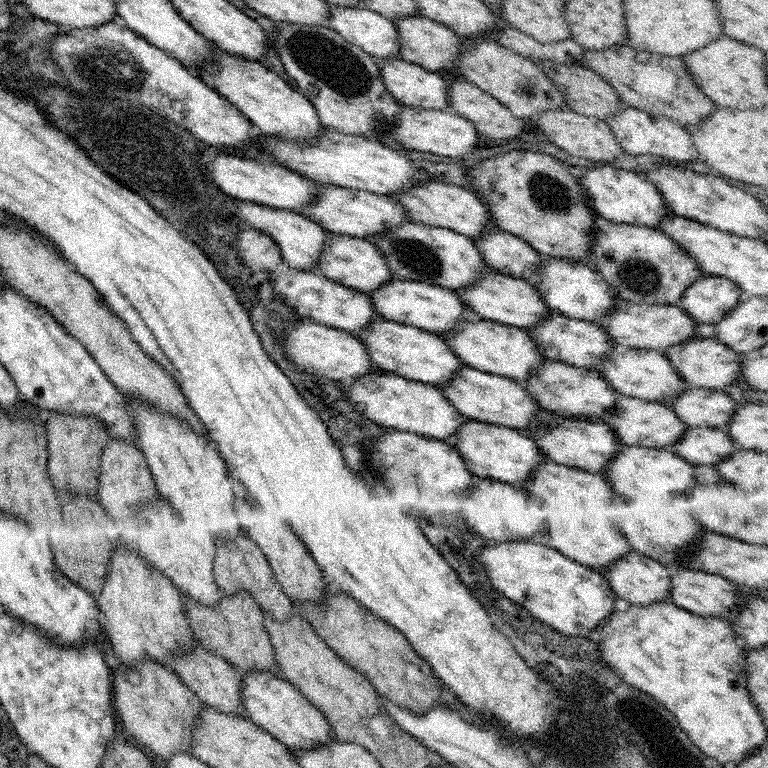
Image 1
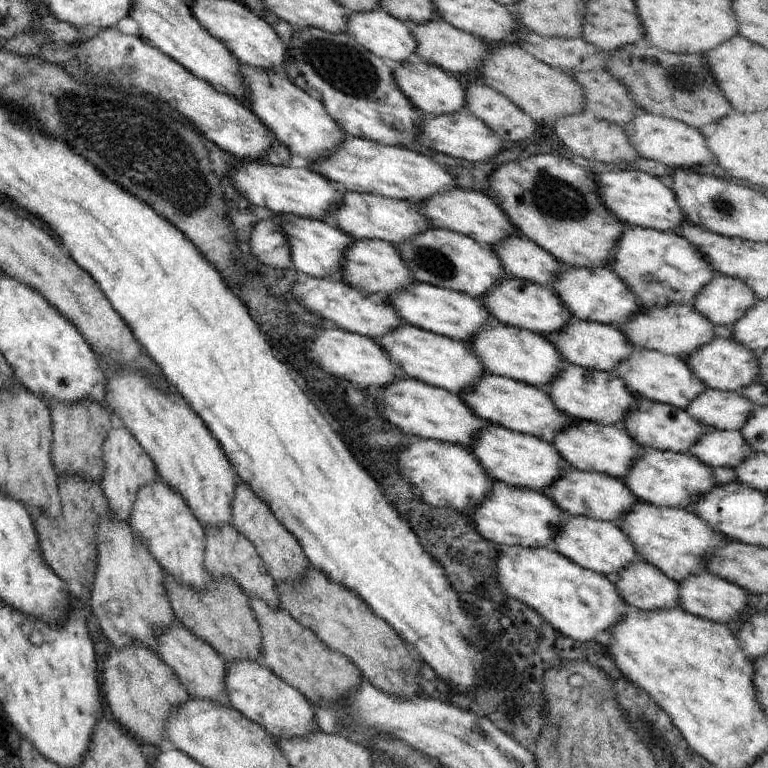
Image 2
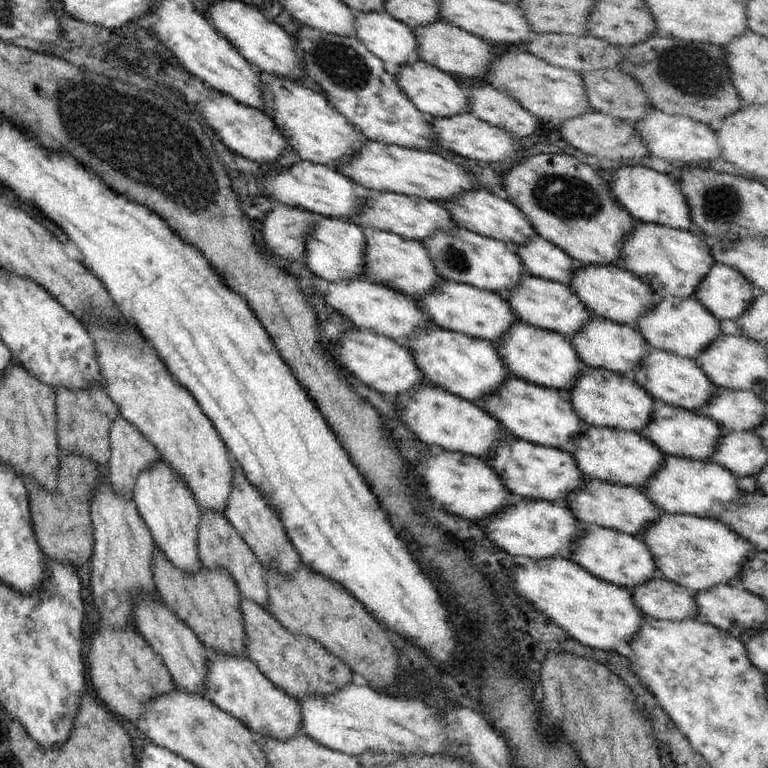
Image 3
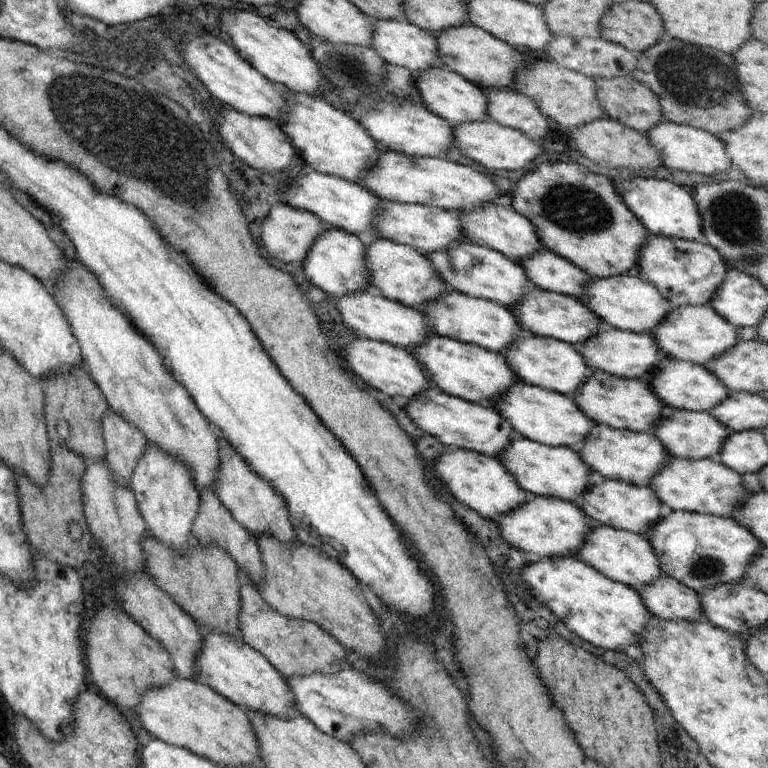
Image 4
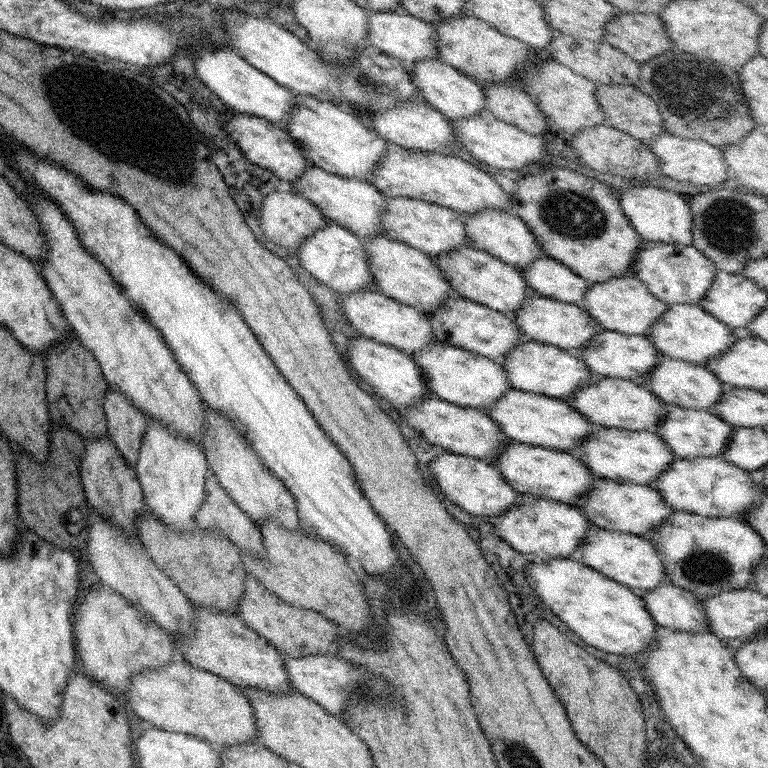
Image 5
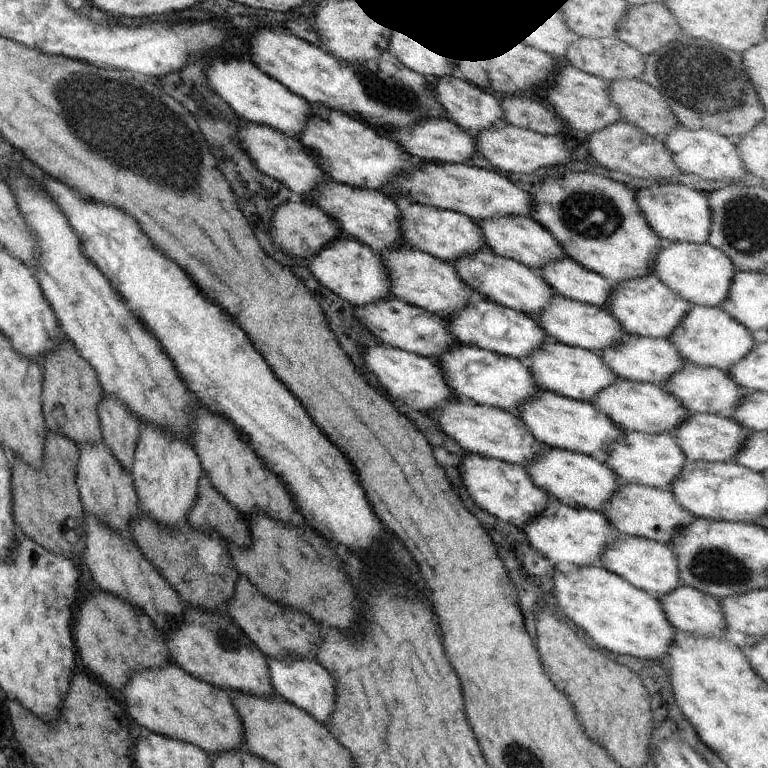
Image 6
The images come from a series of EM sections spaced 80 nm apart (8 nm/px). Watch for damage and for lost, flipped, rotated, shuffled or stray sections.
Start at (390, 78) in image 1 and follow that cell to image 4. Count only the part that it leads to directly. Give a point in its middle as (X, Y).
(447, 95)

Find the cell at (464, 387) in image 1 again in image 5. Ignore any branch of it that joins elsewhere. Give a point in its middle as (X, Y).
(528, 419)

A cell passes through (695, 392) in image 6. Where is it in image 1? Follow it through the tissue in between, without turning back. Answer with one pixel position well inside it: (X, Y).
(648, 375)

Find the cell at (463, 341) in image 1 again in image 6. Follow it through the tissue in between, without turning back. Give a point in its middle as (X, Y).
(576, 373)

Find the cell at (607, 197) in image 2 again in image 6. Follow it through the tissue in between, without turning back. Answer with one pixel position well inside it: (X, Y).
(679, 214)

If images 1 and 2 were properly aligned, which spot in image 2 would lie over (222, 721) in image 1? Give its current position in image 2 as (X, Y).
(218, 721)

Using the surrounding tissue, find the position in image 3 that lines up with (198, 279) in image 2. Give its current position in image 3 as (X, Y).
(206, 279)

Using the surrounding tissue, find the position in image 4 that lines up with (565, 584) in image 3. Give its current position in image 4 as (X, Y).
(562, 578)

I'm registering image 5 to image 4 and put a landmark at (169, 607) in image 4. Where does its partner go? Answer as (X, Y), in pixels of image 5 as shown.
(172, 600)

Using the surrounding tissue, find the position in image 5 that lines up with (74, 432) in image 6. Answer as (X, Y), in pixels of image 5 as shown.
(78, 422)

